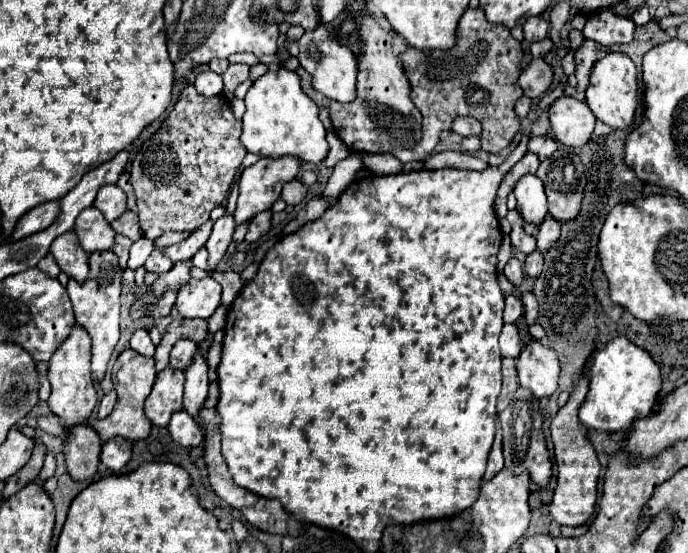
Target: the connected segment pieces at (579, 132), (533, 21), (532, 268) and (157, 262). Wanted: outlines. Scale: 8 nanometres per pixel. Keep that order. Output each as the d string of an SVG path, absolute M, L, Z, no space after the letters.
M567 95L551 103L549 121L555 139L569 147L581 147L587 143L595 127L595 115L589 111L589 105Z
M541 15L527 17L527 21L523 23L523 33L525 33L525 39L529 43L545 39L547 37L547 31L549 31L549 23Z
M535 249L535 251L529 253L527 259L525 259L525 271L527 271L529 277L537 277L537 275L541 273L541 269L543 269L543 255Z
M153 251L151 255L149 255L149 259L145 261L145 265L143 265L147 271L151 271L151 273L155 273L155 275L161 275L161 273L165 273L165 271L169 271L173 267L173 261L169 259L169 257L165 257L161 251Z

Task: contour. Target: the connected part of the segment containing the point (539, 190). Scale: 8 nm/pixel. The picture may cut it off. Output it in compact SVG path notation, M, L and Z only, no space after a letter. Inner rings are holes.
M523 175L517 181L513 193L517 197L517 211L523 215L525 221L535 225L543 221L543 217L547 215L547 195L543 181L537 175Z

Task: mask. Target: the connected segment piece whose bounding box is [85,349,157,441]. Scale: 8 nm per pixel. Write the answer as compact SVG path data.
M133 349L123 351L117 357L117 361L113 365L113 373L111 373L111 381L113 381L113 387L117 391L115 409L105 419L87 419L85 425L93 427L97 431L97 435L101 437L101 441L107 441L115 435L119 435L123 439L131 439L131 441L145 439L151 431L151 421L145 417L143 401L151 393L151 387L155 383L155 375L157 375L157 371L155 371L155 363L151 357L145 357Z

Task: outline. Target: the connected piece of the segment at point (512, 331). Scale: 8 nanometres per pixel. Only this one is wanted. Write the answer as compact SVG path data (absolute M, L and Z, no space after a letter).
M503 325L501 337L499 337L499 347L501 347L501 355L503 357L517 357L521 351L521 339L517 333L515 325Z

